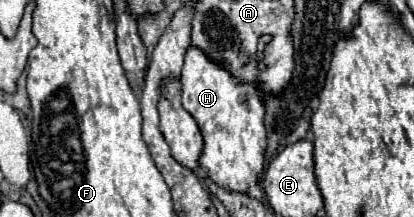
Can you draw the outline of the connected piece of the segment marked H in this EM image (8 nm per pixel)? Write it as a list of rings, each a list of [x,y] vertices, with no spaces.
[[[189,48],[185,66],[181,70],[183,82],[183,108],[197,120],[203,134],[203,152],[199,164],[217,186],[229,192],[247,194],[259,182],[265,164],[265,108],[249,84],[239,84],[223,66],[211,62],[199,48]]]

